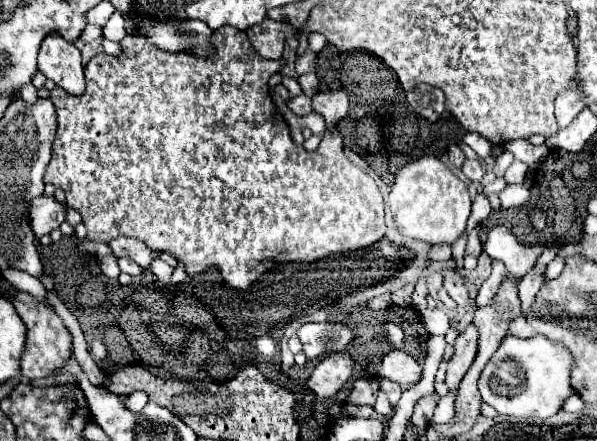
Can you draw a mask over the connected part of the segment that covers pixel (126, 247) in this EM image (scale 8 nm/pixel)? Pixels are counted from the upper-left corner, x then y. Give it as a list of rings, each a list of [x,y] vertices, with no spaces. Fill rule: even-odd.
[[[114,238],[108,242],[108,246],[116,258],[128,256],[136,264],[140,264],[142,268],[148,268],[150,262],[154,260],[154,252],[136,238]]]

